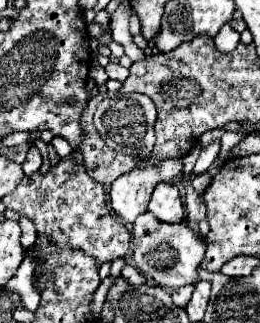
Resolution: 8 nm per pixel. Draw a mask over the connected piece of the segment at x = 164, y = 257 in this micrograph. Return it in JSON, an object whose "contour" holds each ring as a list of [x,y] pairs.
{"contour":[[[149,211],[139,215],[133,223],[133,261],[135,267],[161,287],[179,289],[183,285],[197,285],[199,265],[205,257],[207,245],[185,223],[157,221]]]}

